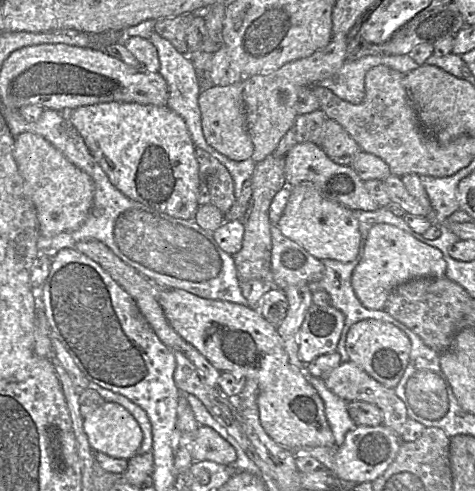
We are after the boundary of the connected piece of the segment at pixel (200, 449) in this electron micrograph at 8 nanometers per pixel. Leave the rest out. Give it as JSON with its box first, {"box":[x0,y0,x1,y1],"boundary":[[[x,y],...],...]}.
{"box":[191,425,237,466],"boundary":[[[200,425],[191,443],[191,456],[194,461],[213,461],[231,466],[237,458],[235,448],[215,430]]]}

